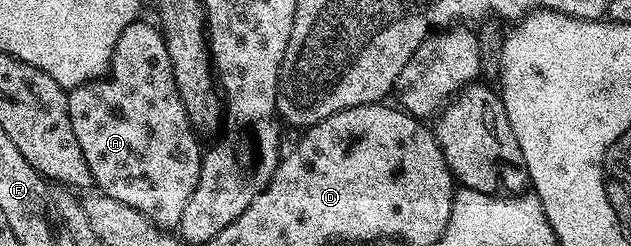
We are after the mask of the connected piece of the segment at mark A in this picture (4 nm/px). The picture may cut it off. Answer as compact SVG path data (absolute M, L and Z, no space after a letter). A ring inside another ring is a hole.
M138 18L126 26L118 46L114 46L107 73L68 92L70 126L74 126L74 138L78 138L86 166L90 166L93 185L103 195L134 206L134 210L146 214L158 227L172 230L179 225L182 210L186 210L186 202L190 202L190 194L198 186L202 144L196 141L198 133L182 106L161 29L152 24L143 24L143 19Z

